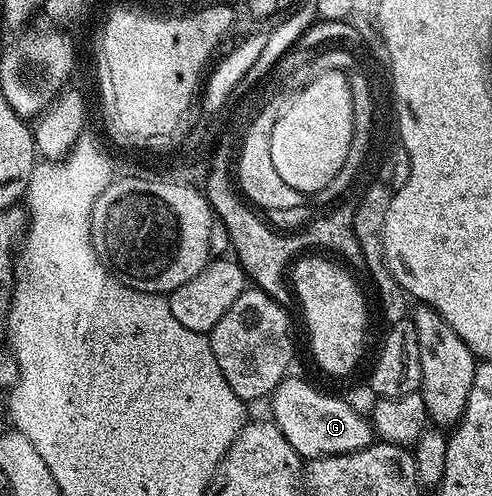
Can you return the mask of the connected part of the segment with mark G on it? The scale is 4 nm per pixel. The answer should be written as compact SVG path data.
M294 374L284 376L271 393L269 403L270 419L274 420L281 434L285 434L289 446L293 446L301 458L345 454L367 448L373 443L372 423L364 413L362 416L349 401L330 396Z

